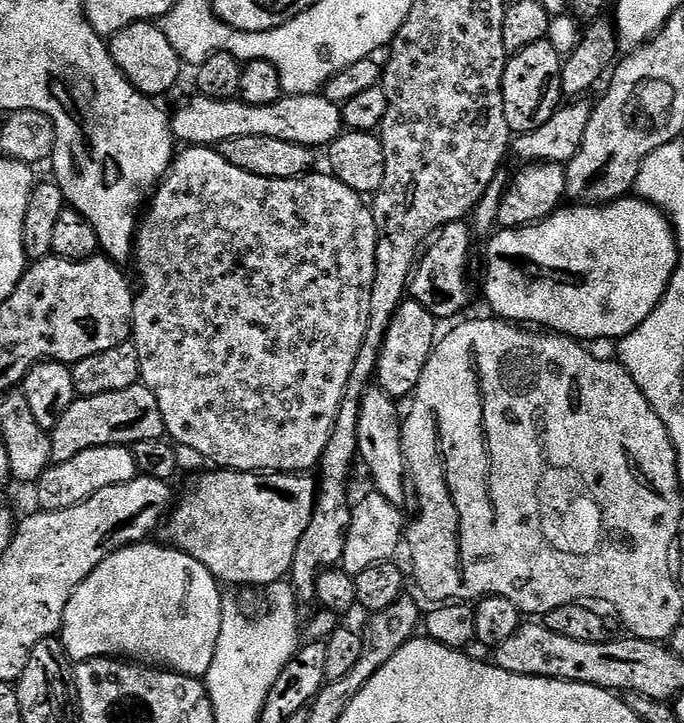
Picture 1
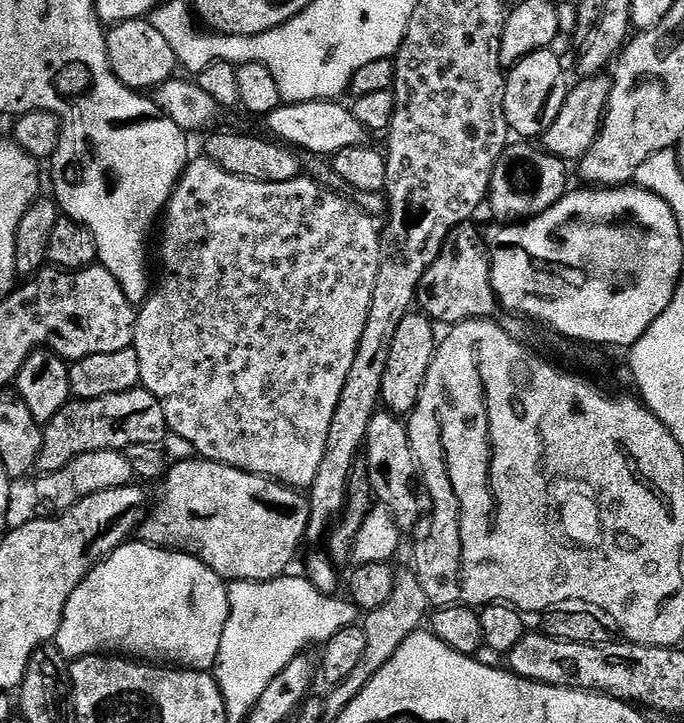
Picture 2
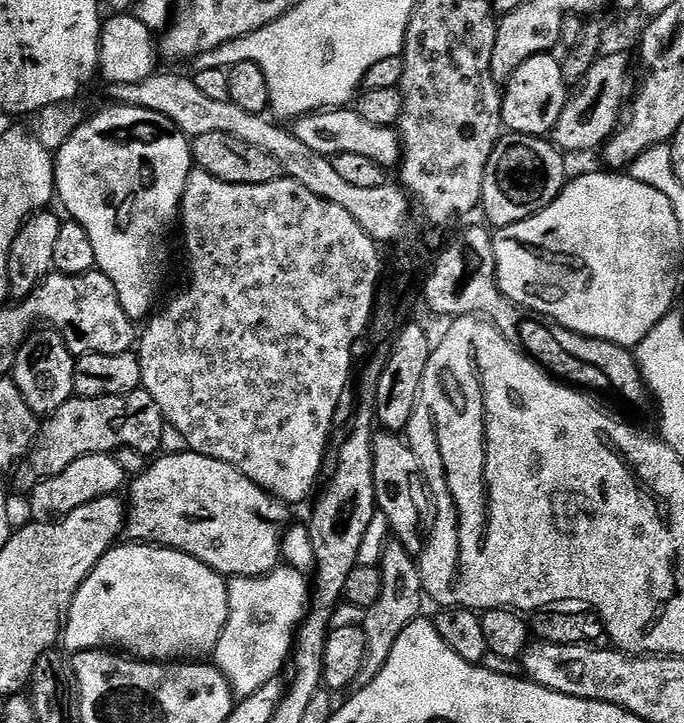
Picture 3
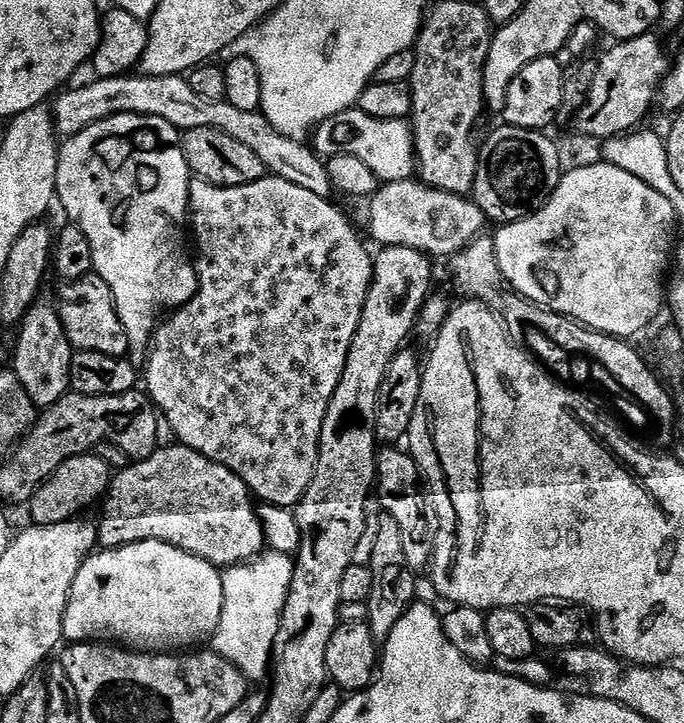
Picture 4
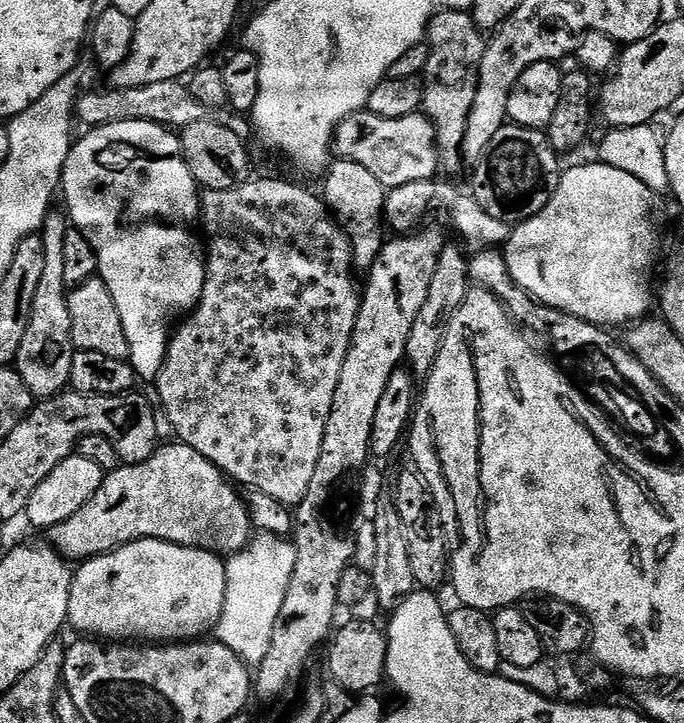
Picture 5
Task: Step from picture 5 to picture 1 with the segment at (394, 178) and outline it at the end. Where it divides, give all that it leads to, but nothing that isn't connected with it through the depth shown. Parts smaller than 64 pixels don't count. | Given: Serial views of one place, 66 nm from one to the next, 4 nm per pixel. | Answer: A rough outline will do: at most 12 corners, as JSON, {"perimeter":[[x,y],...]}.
{"perimeter":[[285,94],[270,106],[197,95],[170,116],[184,146],[276,138],[324,150],[341,105]]}

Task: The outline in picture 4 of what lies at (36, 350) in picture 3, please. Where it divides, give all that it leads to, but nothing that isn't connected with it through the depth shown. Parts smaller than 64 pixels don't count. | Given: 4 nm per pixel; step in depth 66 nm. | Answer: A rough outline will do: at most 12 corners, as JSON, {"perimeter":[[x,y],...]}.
{"perimeter":[[57,305],[24,315],[12,370],[36,406],[71,389],[74,349]]}

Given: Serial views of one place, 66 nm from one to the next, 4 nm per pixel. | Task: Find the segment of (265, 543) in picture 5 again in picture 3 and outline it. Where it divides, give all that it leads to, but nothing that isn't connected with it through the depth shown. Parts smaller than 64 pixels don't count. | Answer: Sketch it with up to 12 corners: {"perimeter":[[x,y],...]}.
{"perimeter":[[280,566],[228,583],[212,658],[233,693],[280,676],[310,604]]}

